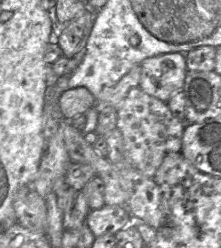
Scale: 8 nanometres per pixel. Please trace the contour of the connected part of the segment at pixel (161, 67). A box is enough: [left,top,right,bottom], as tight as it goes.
[139,52,187,103]

